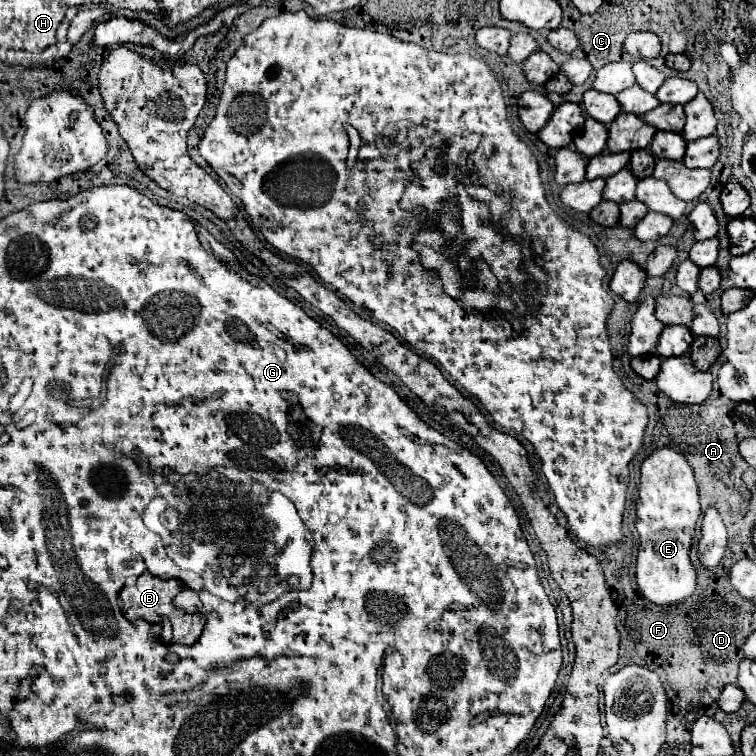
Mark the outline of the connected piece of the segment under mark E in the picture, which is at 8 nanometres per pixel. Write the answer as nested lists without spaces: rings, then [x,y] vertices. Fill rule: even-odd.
[[[670,448],[654,450],[640,466],[636,502],[636,530],[640,534],[636,584],[652,604],[678,604],[694,592],[696,570],[690,564],[690,546],[698,518],[698,486],[686,458]]]

